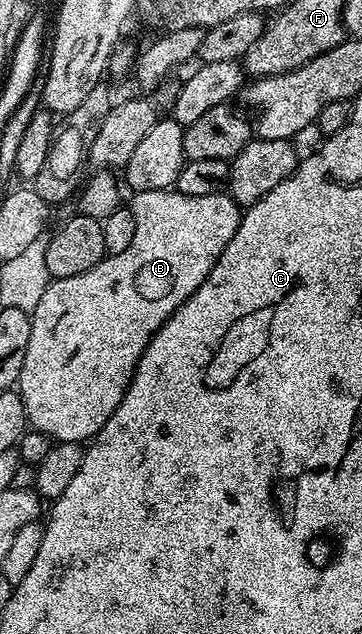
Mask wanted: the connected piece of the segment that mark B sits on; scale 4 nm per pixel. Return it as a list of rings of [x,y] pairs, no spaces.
[[[168,189],[165,191],[136,191],[130,196],[129,206],[133,217],[137,221],[137,233],[133,236],[133,242],[125,253],[107,255],[93,269],[85,273],[77,273],[77,277],[65,277],[64,279],[51,279],[48,288],[41,296],[34,311],[30,312],[31,328],[29,329],[29,349],[25,349],[25,365],[21,365],[21,377],[17,384],[19,396],[25,401],[25,413],[27,422],[32,428],[45,433],[53,441],[60,443],[82,444],[84,441],[94,439],[96,433],[103,428],[105,421],[113,417],[113,409],[121,405],[121,397],[125,397],[127,387],[131,384],[133,373],[149,345],[149,341],[165,325],[169,318],[179,306],[191,296],[193,292],[209,277],[213,265],[219,260],[219,255],[229,245],[233,233],[237,233],[237,225],[241,218],[241,208],[238,203],[231,200],[230,194],[220,193],[209,197],[189,197],[182,195],[180,191]]]

